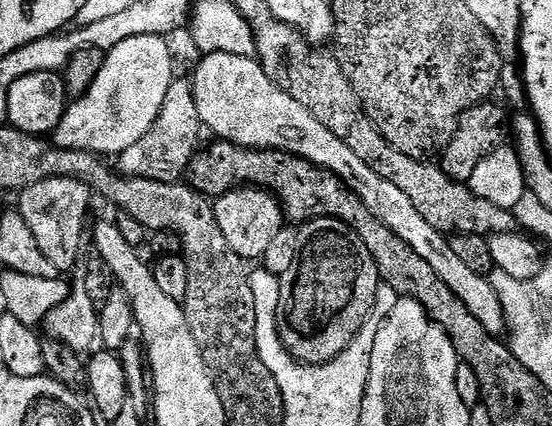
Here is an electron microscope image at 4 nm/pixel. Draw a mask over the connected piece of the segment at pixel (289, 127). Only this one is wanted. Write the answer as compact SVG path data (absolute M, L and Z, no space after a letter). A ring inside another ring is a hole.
M216 52L199 57L199 59L198 67L195 68L194 74L192 73L190 87L196 96L196 112L200 112L202 125L207 131L211 130L214 133L215 139L231 142L237 146L247 146L250 150L282 150L286 154L294 154L297 158L303 158L305 162L311 162L313 166L322 167L329 174L334 174L364 203L368 212L375 214L396 236L400 236L400 240L404 240L404 244L408 244L408 248L412 248L412 252L416 252L416 256L420 256L420 260L427 262L428 268L432 268L432 272L436 272L436 276L440 276L440 280L444 280L444 284L452 288L452 292L464 304L464 308L468 308L468 312L476 316L476 320L488 333L498 336L505 331L506 317L502 312L498 294L494 290L494 282L489 277L472 272L472 268L467 268L452 252L447 235L432 228L432 224L428 224L428 220L424 220L424 216L416 212L416 206L412 204L412 200L408 200L408 196L404 196L404 192L400 192L396 184L388 184L388 180L372 172L372 168L368 168L364 160L358 159L356 152L352 152L352 148L348 148L344 140L336 140L336 136L332 136L332 132L328 132L324 124L316 121L312 112L308 112L308 108L292 100L288 92L276 88L276 84L268 80L257 57L232 56L228 52Z

